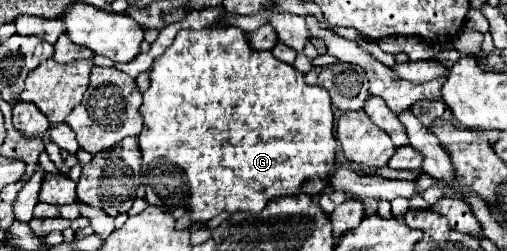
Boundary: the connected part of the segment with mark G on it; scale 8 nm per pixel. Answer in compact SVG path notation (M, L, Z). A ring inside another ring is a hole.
M207 28L207 30L181 30L173 44L165 48L165 52L151 66L151 84L147 92L143 92L143 104L139 108L143 116L143 130L139 134L139 148L143 154L141 176L143 186L147 188L145 200L149 204L169 208L175 216L191 212L193 222L207 222L221 212L261 212L265 204L279 196L295 196L295 194L319 194L329 184L329 174L335 164L335 136L333 136L333 108L329 92L321 86L309 86L305 82L305 74L297 72L291 64L283 64L273 56L271 50L255 52L247 44L247 36L239 28Z

